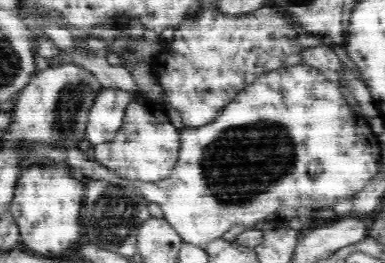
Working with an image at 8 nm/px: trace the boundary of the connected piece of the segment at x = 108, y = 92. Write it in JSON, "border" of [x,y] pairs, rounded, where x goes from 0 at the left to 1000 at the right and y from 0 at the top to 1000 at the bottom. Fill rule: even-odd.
{"border":[[[262,327],[231,422],[223,529],[239,555],[281,544],[322,475],[322,430],[343,361],[304,327]]]}

